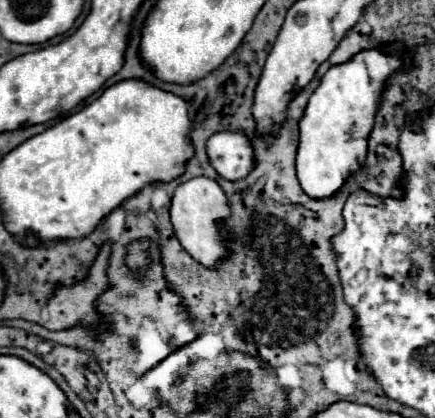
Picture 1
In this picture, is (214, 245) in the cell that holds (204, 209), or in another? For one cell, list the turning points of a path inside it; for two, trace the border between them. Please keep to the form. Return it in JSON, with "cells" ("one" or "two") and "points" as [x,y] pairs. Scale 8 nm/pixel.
{"cells":"one","points":[[207,227]]}

